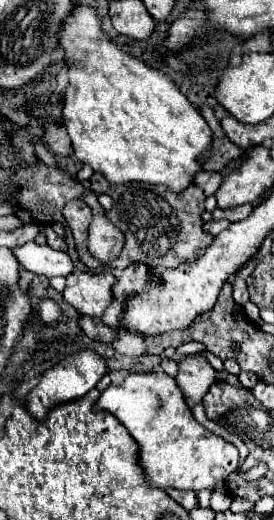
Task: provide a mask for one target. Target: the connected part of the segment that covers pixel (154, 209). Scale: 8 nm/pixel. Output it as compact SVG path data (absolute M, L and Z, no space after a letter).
M95 172L91 178L91 192L109 194L113 198L107 218L125 234L125 246L121 256L111 262L113 268L125 268L133 262L147 266L175 268L183 262L195 262L205 254L213 236L203 230L201 214L205 210L205 194L199 186L189 186L185 192L173 192L167 186L153 186L145 182L127 182L125 186L113 186L103 174Z

